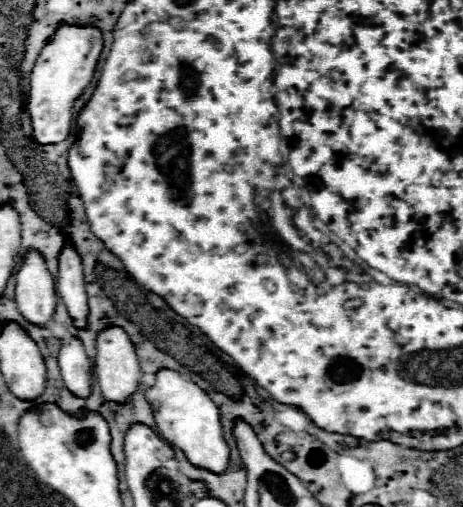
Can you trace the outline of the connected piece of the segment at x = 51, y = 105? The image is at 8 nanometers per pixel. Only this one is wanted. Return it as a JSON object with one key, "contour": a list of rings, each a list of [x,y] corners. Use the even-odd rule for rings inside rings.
{"contour":[[[58,26],[52,42],[42,50],[30,74],[28,114],[32,120],[32,140],[38,144],[58,144],[66,140],[72,126],[72,108],[86,92],[94,76],[96,60],[102,52],[102,32],[94,26]]]}

